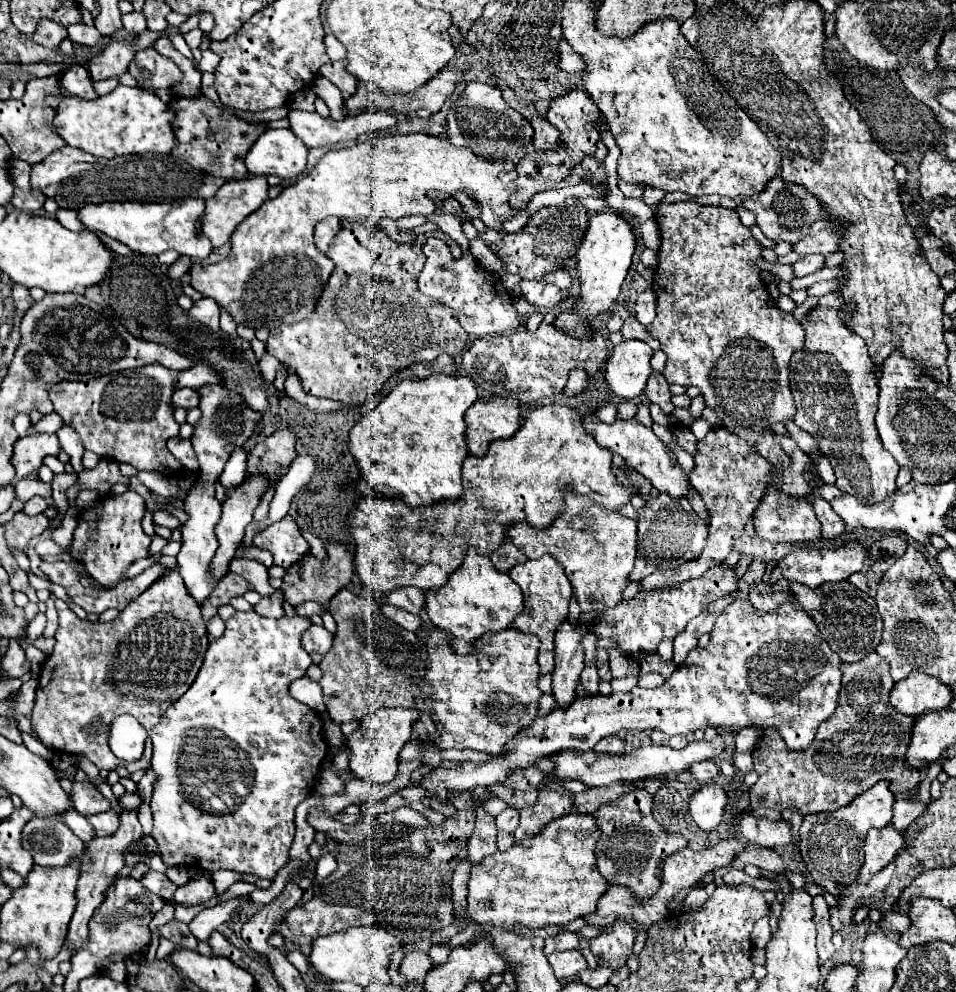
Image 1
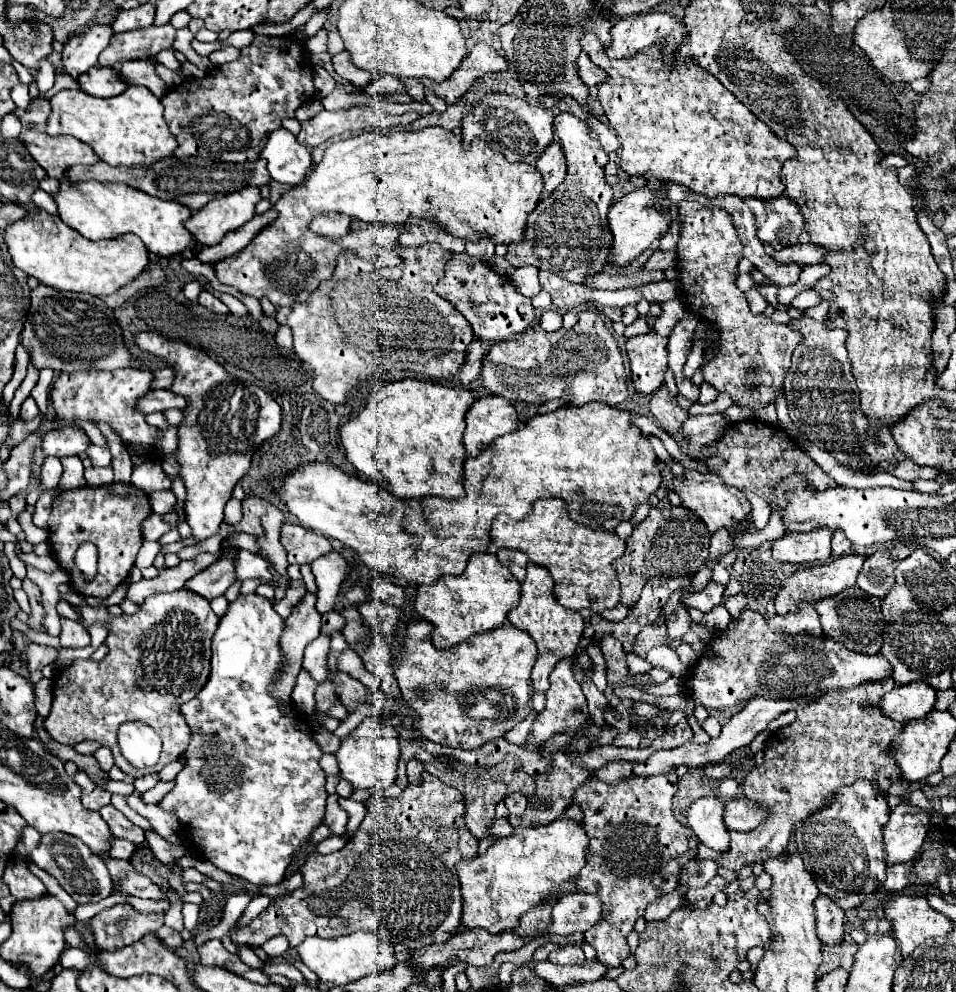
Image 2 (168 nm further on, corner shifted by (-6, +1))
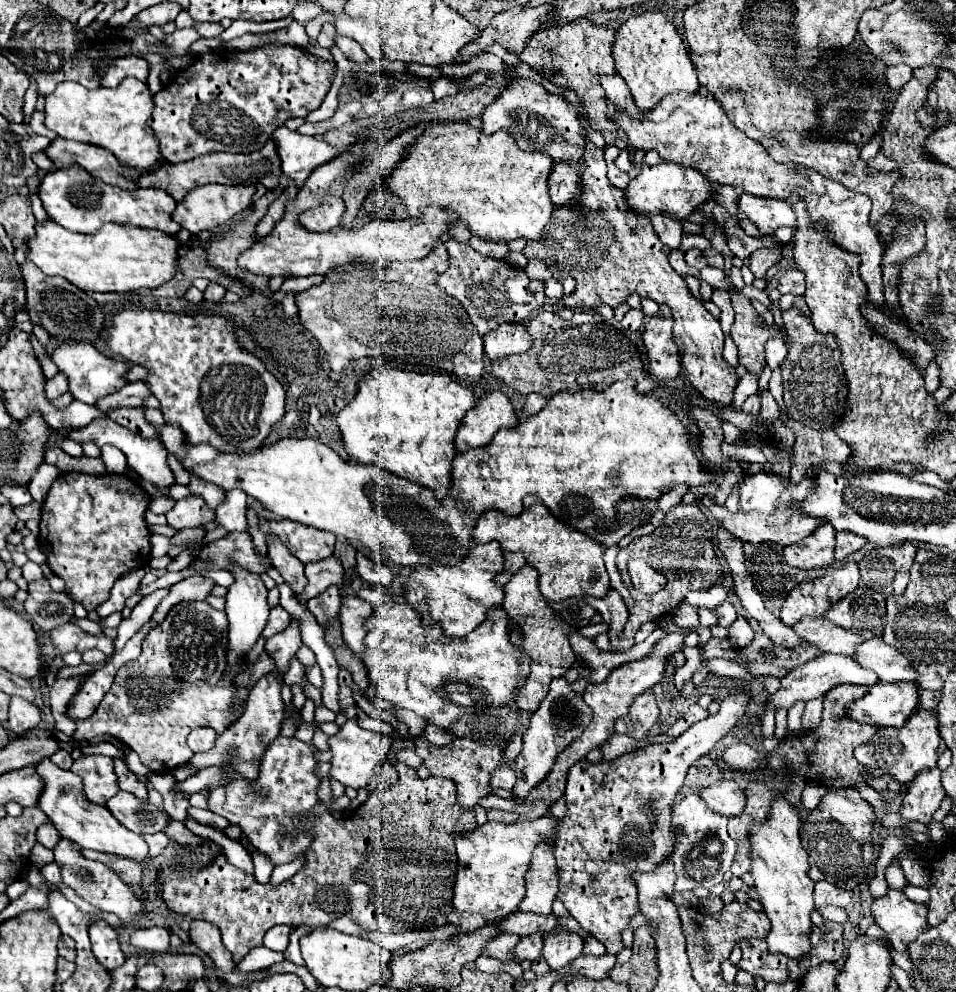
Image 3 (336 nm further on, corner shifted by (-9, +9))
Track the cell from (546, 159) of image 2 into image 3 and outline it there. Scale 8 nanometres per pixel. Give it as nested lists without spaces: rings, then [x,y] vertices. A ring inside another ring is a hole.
[[[555,162],[549,174],[549,196],[553,204],[575,204],[575,196],[579,194],[579,182],[579,172],[573,166],[565,162]]]

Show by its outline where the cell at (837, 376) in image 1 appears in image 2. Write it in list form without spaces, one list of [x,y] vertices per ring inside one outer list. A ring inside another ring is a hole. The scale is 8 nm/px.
[[[804,316],[800,320],[790,320],[788,326],[802,334],[802,342],[796,346],[796,350],[792,354],[792,366],[784,378],[784,396],[786,396],[788,410],[790,410],[790,420],[796,424],[796,428],[812,444],[830,452],[840,464],[844,464],[856,472],[872,474],[872,466],[882,460],[894,460],[894,462],[904,460],[904,454],[900,452],[890,430],[882,430],[882,434],[878,434],[878,440],[882,442],[882,446],[868,440],[868,422],[860,410],[860,394],[858,394],[858,386],[852,376],[850,358],[848,358],[848,352],[844,346],[846,330],[826,330],[824,322],[816,322],[814,318],[808,318],[808,316]]]

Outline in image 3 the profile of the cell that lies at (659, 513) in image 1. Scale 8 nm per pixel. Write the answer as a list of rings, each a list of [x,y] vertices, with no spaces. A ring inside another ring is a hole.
[[[677,504],[677,506],[673,506],[667,512],[663,524],[659,528],[655,528],[653,534],[639,536],[629,546],[619,550],[617,568],[623,576],[627,590],[633,596],[633,610],[629,612],[629,620],[627,620],[627,626],[625,626],[625,640],[633,638],[643,622],[657,620],[661,614],[670,613],[677,604],[683,602],[687,592],[703,590],[703,588],[709,588],[713,584],[721,584],[721,574],[723,574],[723,566],[717,562],[717,556],[715,556],[715,550],[713,550],[713,528],[709,524],[709,518],[701,512],[701,508],[697,504]],[[631,558],[641,558],[649,566],[653,566],[655,570],[665,574],[667,576],[665,590],[659,590],[657,594],[651,594],[651,596],[635,590],[631,576],[627,572],[627,562]]]

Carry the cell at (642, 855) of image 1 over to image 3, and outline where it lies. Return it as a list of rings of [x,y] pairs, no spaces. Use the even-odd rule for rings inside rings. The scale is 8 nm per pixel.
[[[731,694],[721,702],[721,708],[715,716],[695,722],[689,726],[681,736],[673,738],[667,744],[649,744],[647,748],[633,750],[629,754],[619,756],[617,760],[601,760],[589,762],[581,760],[571,766],[567,774],[567,788],[565,788],[565,802],[567,814],[563,816],[557,828],[557,844],[555,844],[555,858],[557,858],[557,874],[559,874],[559,892],[557,898],[565,904],[569,914],[601,944],[605,944],[607,954],[617,954],[625,946],[621,942],[621,932],[629,926],[631,918],[639,912],[637,910],[637,888],[633,882],[631,872],[649,872],[661,866],[661,860],[671,858],[673,842],[679,834],[677,826],[671,824],[671,806],[677,792],[683,786],[689,766],[709,754],[715,744],[737,724],[737,720],[745,714],[749,706],[747,694]],[[645,806],[653,806],[653,818],[657,822],[649,822],[645,814]]]

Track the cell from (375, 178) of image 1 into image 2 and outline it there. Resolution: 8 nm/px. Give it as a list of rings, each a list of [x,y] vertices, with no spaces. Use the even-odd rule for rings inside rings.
[[[440,126],[422,128],[418,132],[394,132],[388,134],[388,140],[382,132],[364,132],[360,136],[334,142],[326,150],[322,162],[310,172],[308,182],[298,184],[280,196],[278,204],[274,206],[280,212],[276,222],[270,228],[262,230],[242,252],[220,260],[214,270],[222,284],[234,286],[254,298],[266,296],[276,308],[292,306],[294,302],[306,302],[310,292],[316,290],[322,280],[328,280],[332,276],[336,258],[344,250],[370,260],[370,264],[374,264],[376,268],[394,268],[402,264],[402,256],[396,248],[401,245],[400,232],[404,228],[398,226],[406,224],[408,218],[428,220],[432,226],[444,228],[452,236],[470,242],[488,238],[494,244],[512,244],[524,240],[528,214],[536,208],[540,198],[542,174],[536,170],[536,166],[526,162],[508,162],[502,152],[492,150],[482,138],[476,138],[468,146],[464,146],[460,132],[456,134]],[[324,212],[348,214],[356,220],[368,222],[367,228],[350,232],[350,242],[326,240],[324,236],[312,234],[308,230],[312,218]]]

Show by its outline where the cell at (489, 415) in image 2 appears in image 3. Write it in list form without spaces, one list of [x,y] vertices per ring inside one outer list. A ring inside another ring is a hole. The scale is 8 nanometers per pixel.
[[[489,392],[465,414],[457,432],[457,452],[481,448],[499,428],[513,426],[517,426],[517,416],[509,398],[503,392]]]

